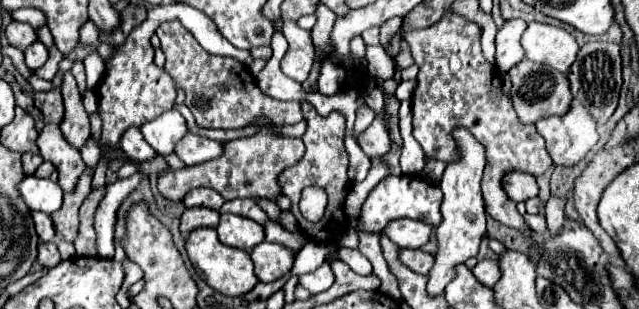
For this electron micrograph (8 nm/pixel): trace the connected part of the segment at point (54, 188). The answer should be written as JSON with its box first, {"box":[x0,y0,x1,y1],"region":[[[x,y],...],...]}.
{"box":[19,175,63,215],"region":[[[35,175],[25,177],[19,183],[19,193],[31,211],[43,211],[51,215],[63,203],[63,189],[51,179],[39,179]]]}

